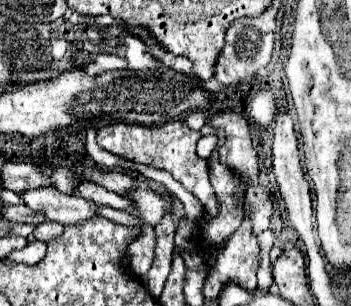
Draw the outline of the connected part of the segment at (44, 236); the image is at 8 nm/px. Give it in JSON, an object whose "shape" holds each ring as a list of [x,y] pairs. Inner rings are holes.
{"shape":[[[43,222],[39,226],[35,226],[33,230],[33,236],[35,240],[41,240],[41,242],[51,242],[53,238],[59,238],[63,234],[65,226],[57,224],[57,222]]]}

